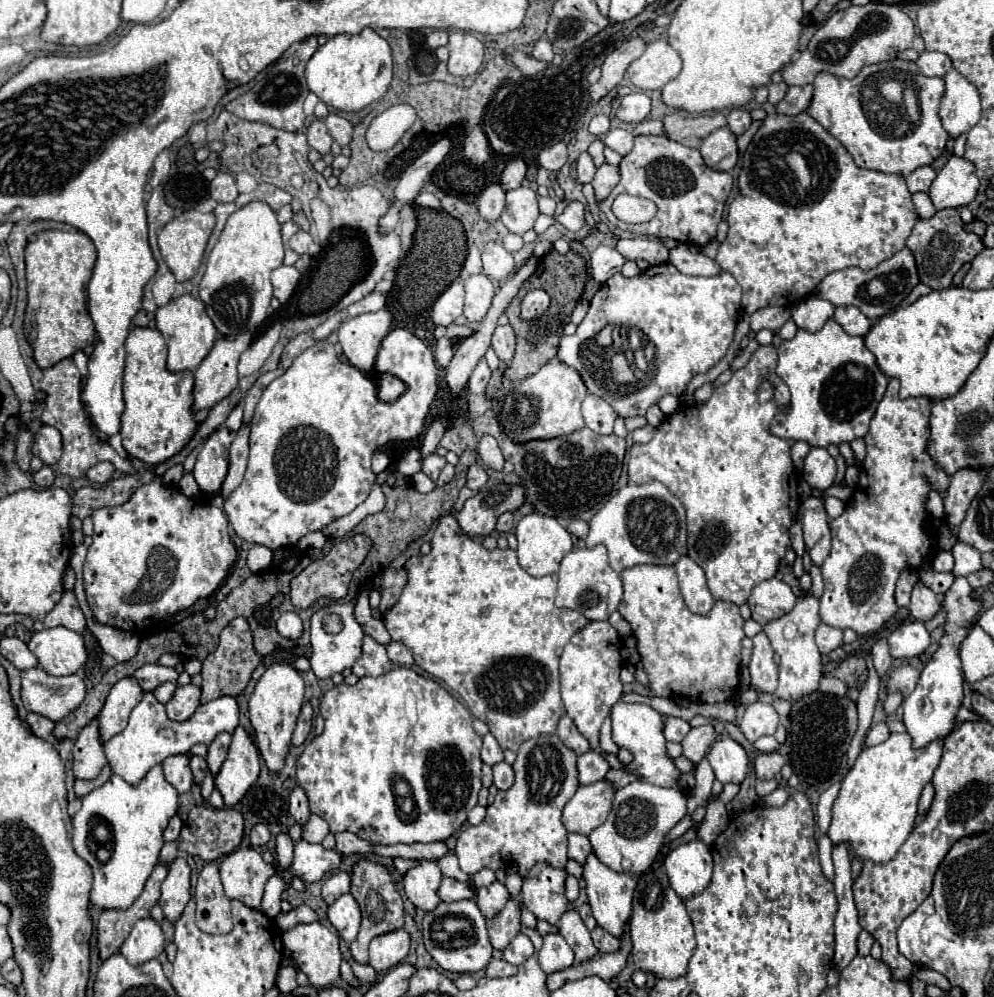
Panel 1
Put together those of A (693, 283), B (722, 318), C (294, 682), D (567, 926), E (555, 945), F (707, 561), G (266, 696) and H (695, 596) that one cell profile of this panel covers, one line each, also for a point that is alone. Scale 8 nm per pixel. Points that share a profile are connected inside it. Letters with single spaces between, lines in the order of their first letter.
A B
C G
D
E
F
H

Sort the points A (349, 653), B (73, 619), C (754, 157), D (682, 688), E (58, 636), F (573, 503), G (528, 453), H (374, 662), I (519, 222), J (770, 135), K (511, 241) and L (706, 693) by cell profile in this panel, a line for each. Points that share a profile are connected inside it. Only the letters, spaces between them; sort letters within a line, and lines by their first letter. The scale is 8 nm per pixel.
A
B
C J
D L
E
F G
H
I
K

